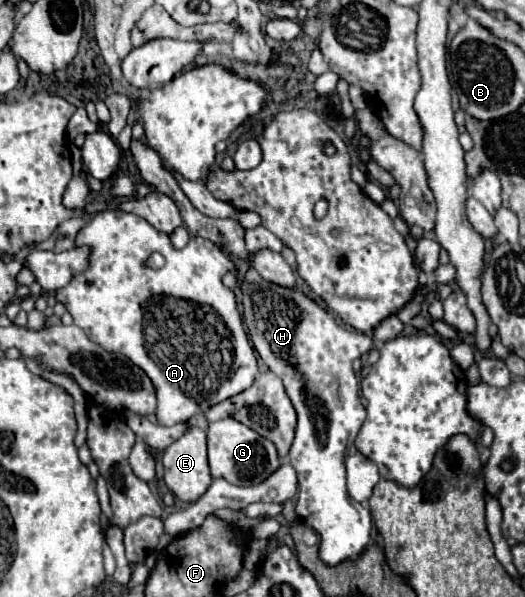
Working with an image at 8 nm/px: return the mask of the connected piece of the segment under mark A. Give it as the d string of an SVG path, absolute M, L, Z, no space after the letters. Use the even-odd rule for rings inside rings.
M115 209L115 211L101 211L101 213L97 213L97 215L77 233L77 237L75 237L75 247L83 247L83 245L89 247L89 267L87 267L85 271L73 275L73 279L71 279L65 287L61 287L61 289L57 291L57 301L61 301L61 303L65 305L65 309L73 315L75 325L81 327L93 343L101 345L101 347L103 347L105 351L109 351L109 353L121 353L121 355L125 355L131 363L135 363L139 369L143 369L143 371L149 375L149 379L153 381L153 387L155 387L155 391L157 391L157 413L155 413L155 415L157 415L157 421L159 421L161 425L177 425L177 423L183 423L183 421L191 419L193 415L203 413L203 411L207 411L209 407L213 407L213 405L217 405L217 403L221 403L221 401L225 401L225 399L229 399L229 397L233 397L233 395L237 395L237 393L241 393L241 391L245 391L245 389L249 389L249 387L253 385L253 379L255 379L255 375L257 375L255 351L253 351L253 347L251 347L251 343L249 343L249 339L247 339L245 329L243 329L243 321L241 321L241 315L239 315L239 311L237 311L235 293L223 285L225 273L229 273L231 269L235 269L235 263L231 261L231 257L229 257L221 247L217 247L217 245L215 245L213 241L209 241L209 239L191 237L189 243L187 243L183 249L175 249L175 247L171 245L171 241L169 241L169 235L157 231L157 229L155 229L151 223L147 223L143 217L133 217L131 213L121 213L121 211L117 211L117 209ZM155 251L161 253L161 255L165 257L165 267L161 267L161 269L157 269L157 271L155 271L155 269L147 269L147 267L143 265L143 261L147 259L147 255L151 255L151 253L155 253Z

